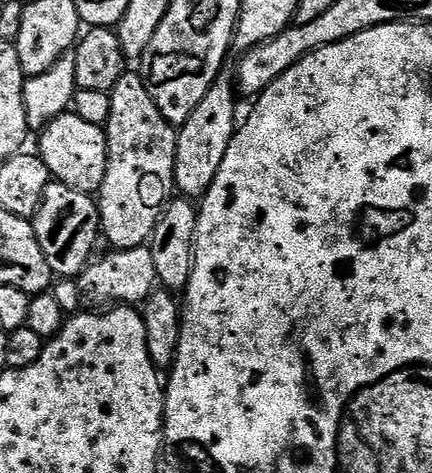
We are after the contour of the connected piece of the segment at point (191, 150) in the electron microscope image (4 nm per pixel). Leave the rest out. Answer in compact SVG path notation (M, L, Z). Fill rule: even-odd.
M221 74L216 77L215 83L210 86L210 90L200 102L195 110L190 114L185 124L179 125L176 133L176 161L174 162L174 172L172 179L177 193L183 194L188 198L200 198L208 191L213 178L216 177L218 166L226 154L226 150L232 141L232 135L236 133L238 127L238 116L236 120L236 100L238 92L234 87L233 81L226 78L227 75Z

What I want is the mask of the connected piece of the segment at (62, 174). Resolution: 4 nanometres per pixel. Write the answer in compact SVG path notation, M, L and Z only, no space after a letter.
M65 114L54 118L42 129L39 136L40 148L38 148L38 155L46 162L53 181L70 186L79 192L99 193L102 182L106 178L106 166L108 165L108 134L101 125L86 122L86 118L75 114Z

